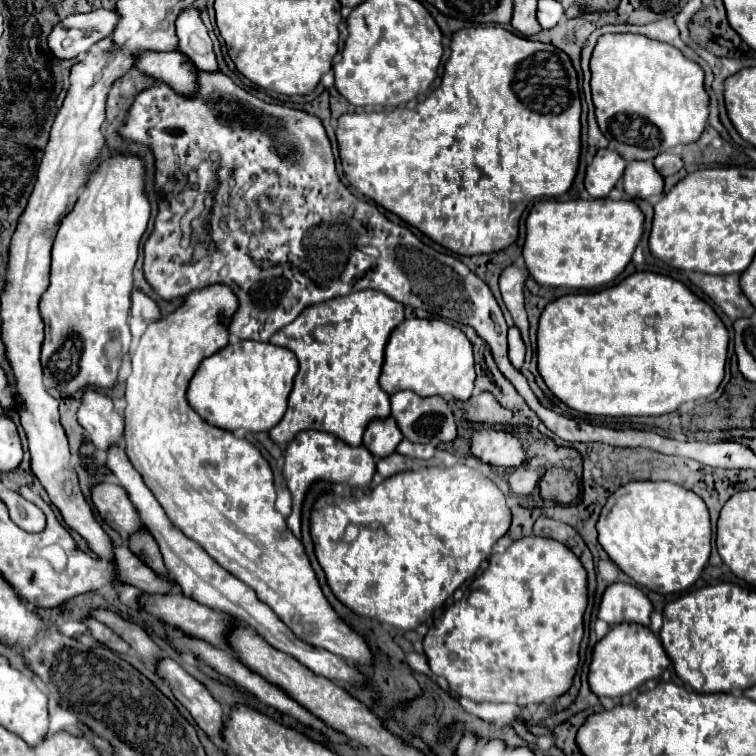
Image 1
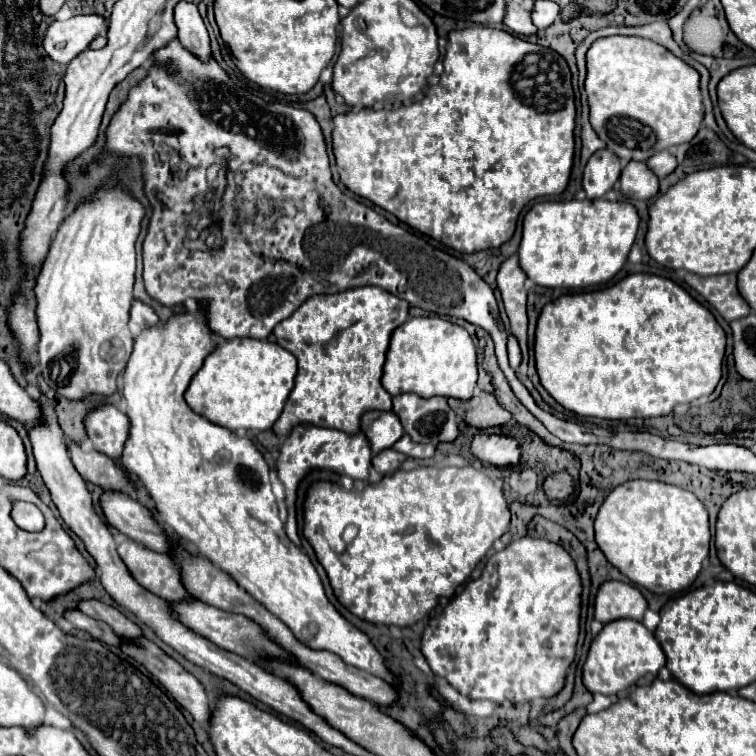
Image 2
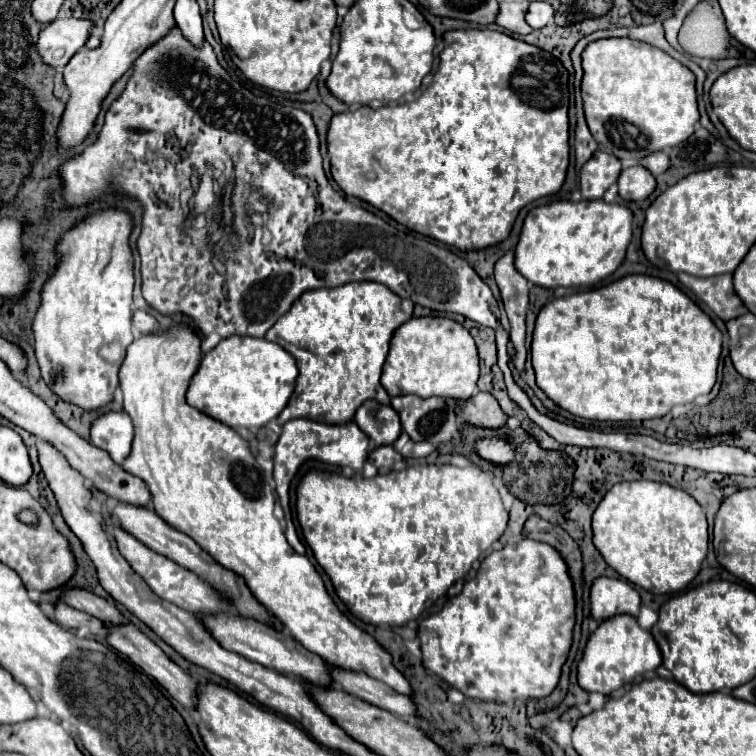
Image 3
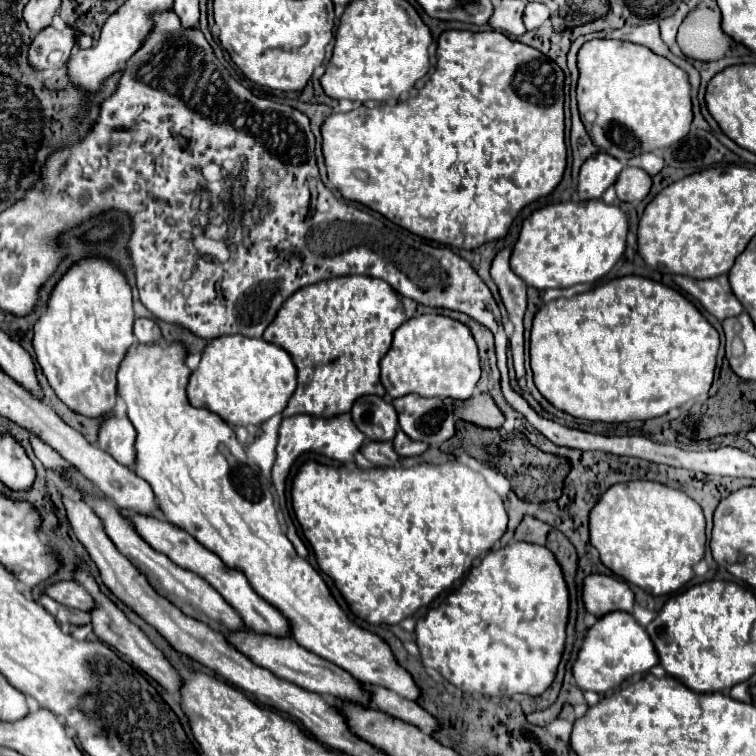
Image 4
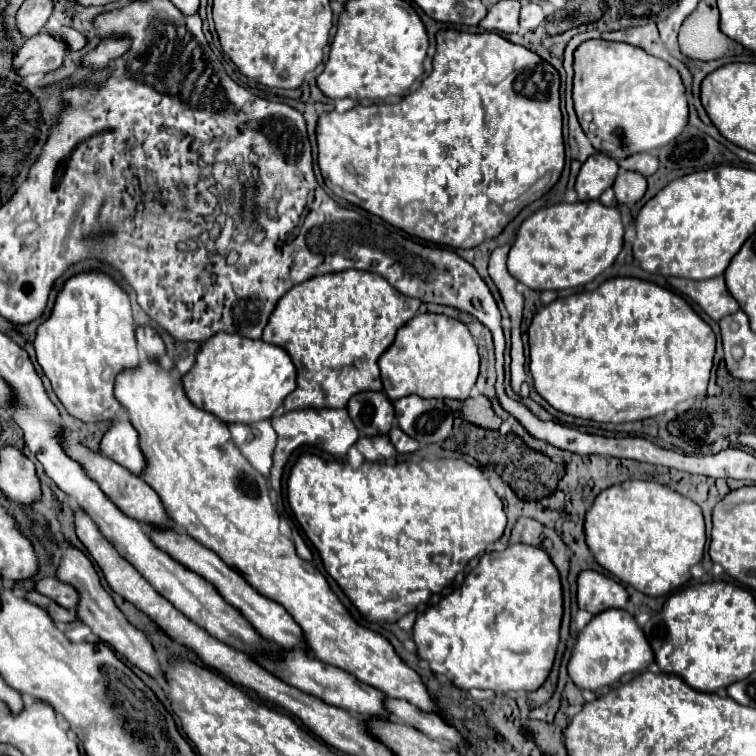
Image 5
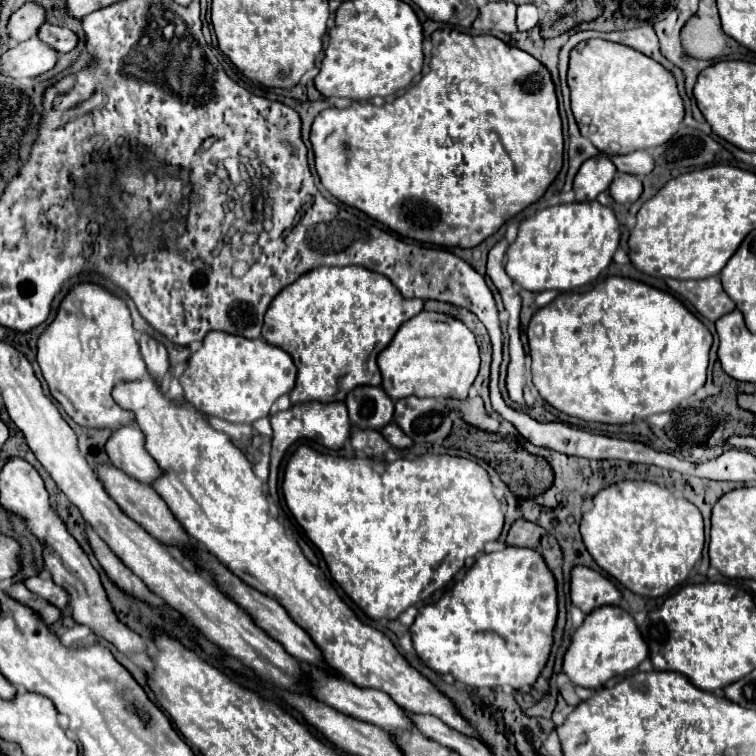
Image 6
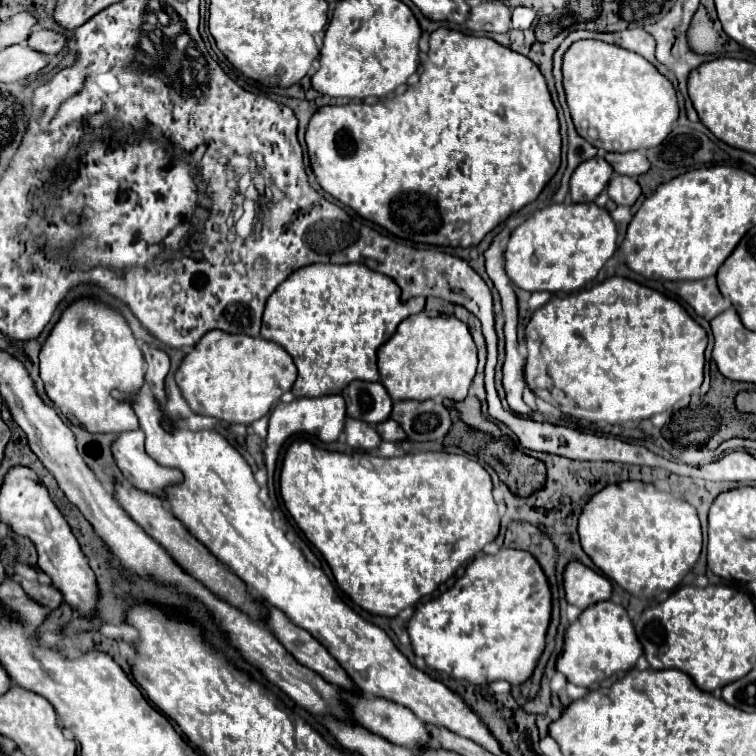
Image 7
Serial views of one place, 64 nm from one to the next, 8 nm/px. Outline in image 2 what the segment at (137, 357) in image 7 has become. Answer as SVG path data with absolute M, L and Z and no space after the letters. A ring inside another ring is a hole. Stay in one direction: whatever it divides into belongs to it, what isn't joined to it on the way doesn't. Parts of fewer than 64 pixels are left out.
M124 190L100 192L88 204L76 208L72 216L58 228L56 238L50 244L50 252L36 282L36 322L40 330L38 362L44 382L68 400L84 400L88 396L112 396L116 392L116 378L124 370L132 352L132 334L128 330L132 284L136 268L134 244L140 234L140 222L144 208Z

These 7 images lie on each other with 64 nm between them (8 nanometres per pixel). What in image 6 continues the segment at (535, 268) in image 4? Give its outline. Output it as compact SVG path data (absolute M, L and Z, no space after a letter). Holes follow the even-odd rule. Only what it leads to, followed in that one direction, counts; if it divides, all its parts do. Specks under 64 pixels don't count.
M594 202L558 204L524 220L506 252L506 274L524 290L570 292L598 278L620 242L620 224L612 208Z

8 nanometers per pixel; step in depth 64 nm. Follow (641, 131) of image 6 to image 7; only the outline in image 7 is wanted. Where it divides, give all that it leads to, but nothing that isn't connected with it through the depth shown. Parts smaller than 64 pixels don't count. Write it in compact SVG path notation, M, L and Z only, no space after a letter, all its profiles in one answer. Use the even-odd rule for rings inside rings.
M578 40L574 42L564 58L562 58L562 84L564 84L564 92L566 92L566 102L568 102L568 108L570 108L570 116L572 116L572 122L576 128L580 128L582 124L588 126L588 132L594 136L584 136L588 138L596 148L600 150L606 150L606 152L630 152L630 150L644 150L644 148L652 148L652 146L658 146L672 130L672 124L676 122L678 118L678 100L676 100L676 90L674 86L670 84L668 78L664 78L648 60L644 60L642 56L630 52L630 50L624 50L624 48L618 48L618 46L612 46L612 44L606 44L606 42L600 42L600 40Z

